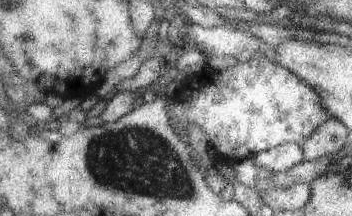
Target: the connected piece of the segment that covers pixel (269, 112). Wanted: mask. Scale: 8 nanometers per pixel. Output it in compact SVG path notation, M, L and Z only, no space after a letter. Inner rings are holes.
M262 54L240 59L237 65L225 71L213 69L207 64L202 72L181 79L180 91L168 106L171 122L177 130L182 130L186 137L187 129L191 125L197 125L207 135L210 150L217 153L214 158L219 164L233 165L243 159L253 159L258 153L283 144L296 143L304 146L315 135L315 131L319 131L319 127L333 119L331 111L327 111L323 97L315 87L311 87L311 84L289 67L277 65Z

